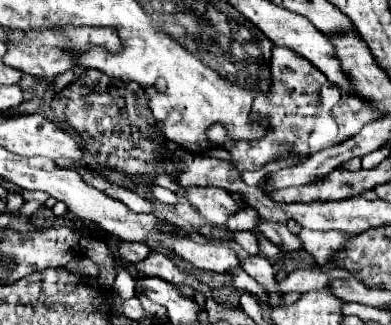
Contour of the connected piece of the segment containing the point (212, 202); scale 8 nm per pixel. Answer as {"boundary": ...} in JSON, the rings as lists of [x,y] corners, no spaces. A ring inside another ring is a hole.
{"boundary":[[[189,186],[185,188],[185,194],[191,206],[195,206],[201,212],[209,226],[221,226],[233,212],[245,208],[243,200],[233,200],[233,196],[223,188]]]}

